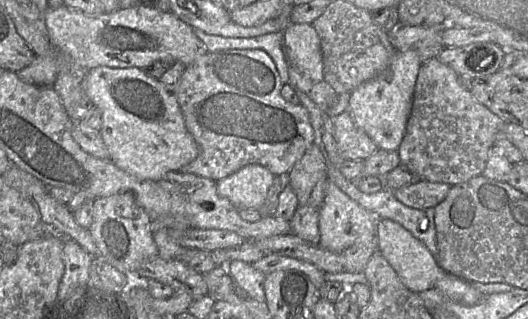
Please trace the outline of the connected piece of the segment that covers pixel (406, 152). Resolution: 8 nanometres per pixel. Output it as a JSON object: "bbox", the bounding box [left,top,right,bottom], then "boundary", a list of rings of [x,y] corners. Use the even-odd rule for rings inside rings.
{"bbox":[398,58,505,186],"boundary":[[[433,58],[422,63],[420,67],[420,71],[415,84],[411,113],[407,121],[404,137],[398,148],[400,163],[412,170],[417,175],[417,179],[426,180],[429,182],[447,183],[453,186],[465,182],[472,177],[481,175],[485,169],[491,147],[495,144],[498,137],[504,136],[502,134],[502,129],[504,127],[505,121],[491,112],[486,106],[478,102],[473,97],[470,90],[465,89],[461,86],[458,81],[458,77],[459,75],[452,68],[439,61],[437,58]]]}

